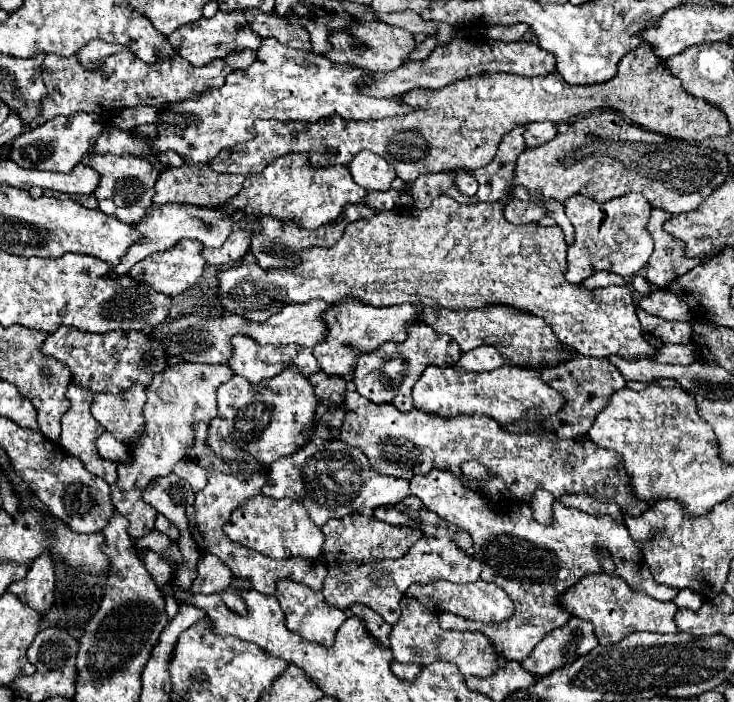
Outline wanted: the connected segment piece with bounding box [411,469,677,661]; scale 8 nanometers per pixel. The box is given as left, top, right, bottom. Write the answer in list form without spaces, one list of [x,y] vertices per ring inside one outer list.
[[[431,469],[427,475],[415,475],[411,479],[411,493],[417,495],[429,511],[471,535],[475,549],[473,559],[481,565],[481,579],[497,583],[509,591],[509,597],[515,601],[515,613],[505,625],[487,627],[465,621],[453,613],[441,613],[441,629],[479,631],[491,639],[495,651],[505,659],[525,659],[549,631],[571,619],[571,615],[561,609],[559,597],[585,573],[601,573],[601,565],[595,557],[595,547],[599,545],[613,555],[615,575],[623,577],[631,589],[641,589],[659,601],[671,601],[677,595],[677,589],[659,585],[651,577],[645,561],[641,561],[639,549],[627,535],[625,525],[615,523],[611,517],[593,517],[579,509],[565,507],[561,501],[553,501],[553,521],[551,525],[541,525],[533,519],[531,505],[521,503],[497,511],[489,501],[485,501],[485,497],[467,491],[463,483],[445,469]]]

